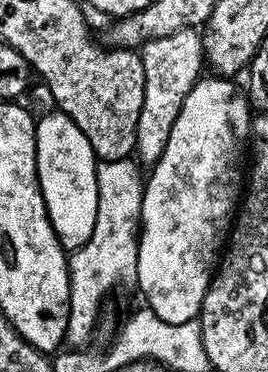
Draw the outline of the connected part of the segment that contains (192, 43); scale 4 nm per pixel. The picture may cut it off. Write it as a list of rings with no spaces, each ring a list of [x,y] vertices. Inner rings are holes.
[[[196,30],[170,32],[170,36],[144,43],[139,47],[138,53],[144,69],[144,99],[142,112],[138,112],[134,154],[145,167],[151,168],[156,165],[162,152],[166,152],[166,140],[170,140],[174,120],[178,120],[178,112],[182,112],[182,104],[190,88],[194,88],[194,84],[202,77],[200,69],[205,69],[206,66],[204,40]]]

